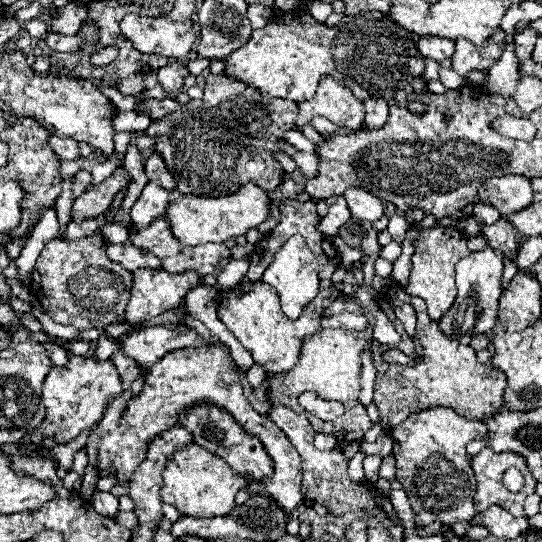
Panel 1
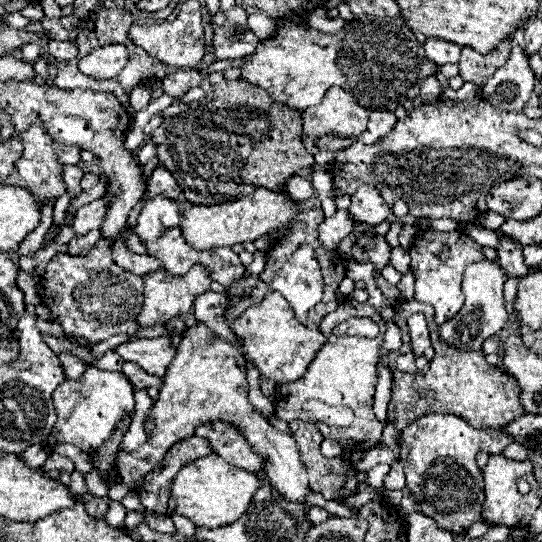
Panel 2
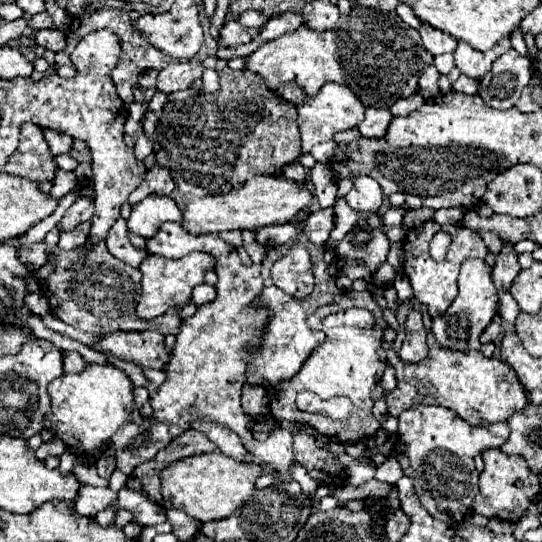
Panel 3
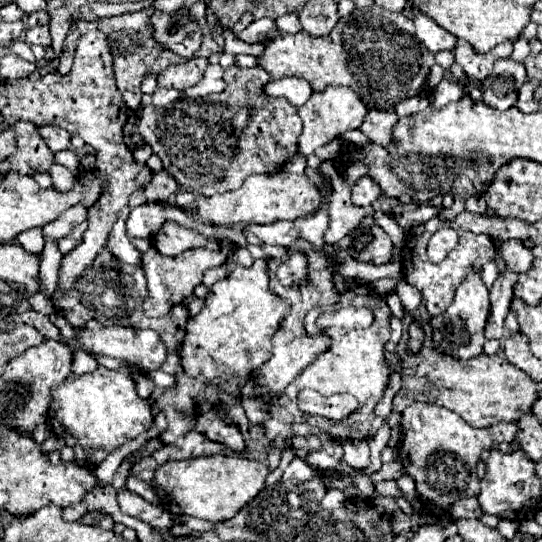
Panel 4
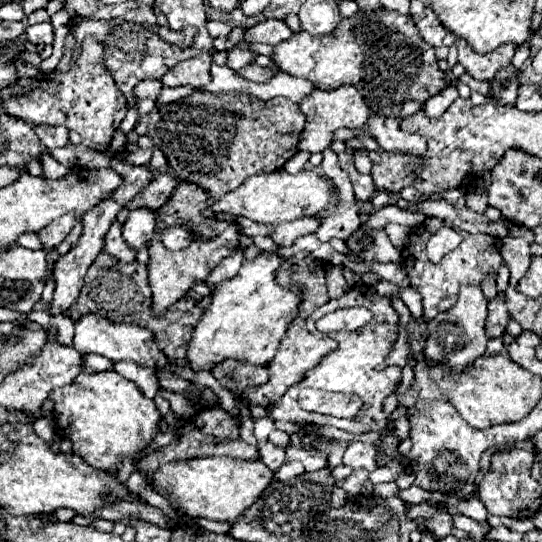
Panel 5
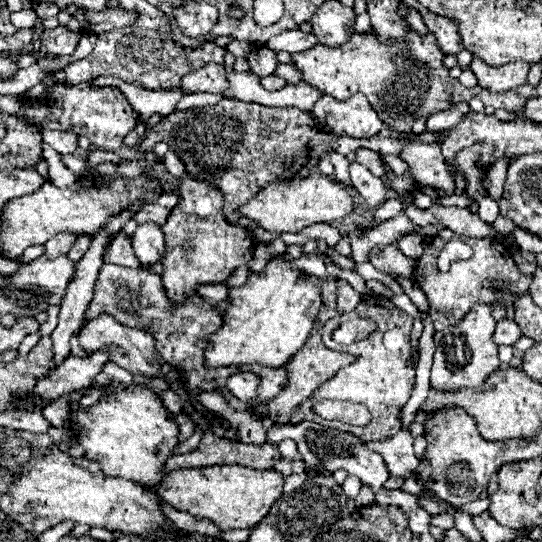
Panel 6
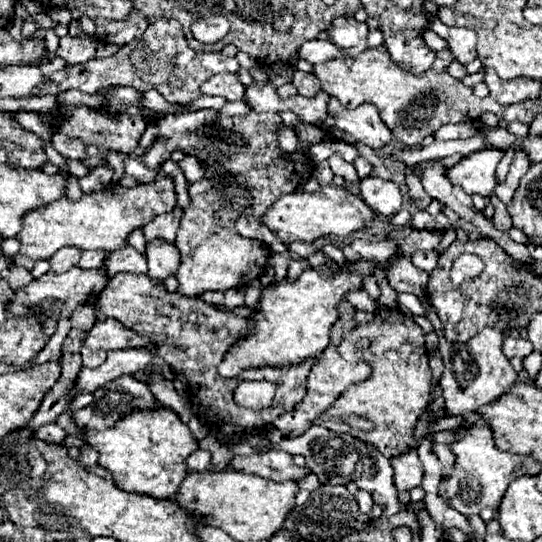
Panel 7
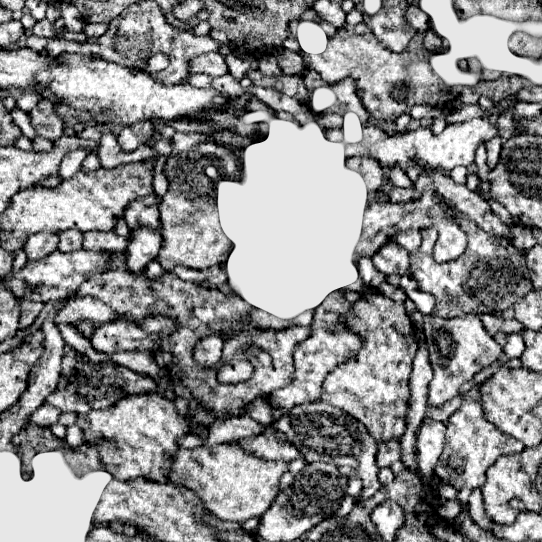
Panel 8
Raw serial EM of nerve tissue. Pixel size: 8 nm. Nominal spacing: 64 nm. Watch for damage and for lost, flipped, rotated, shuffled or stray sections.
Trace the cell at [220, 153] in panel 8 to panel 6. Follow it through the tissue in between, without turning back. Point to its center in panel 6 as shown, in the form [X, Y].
[216, 249]

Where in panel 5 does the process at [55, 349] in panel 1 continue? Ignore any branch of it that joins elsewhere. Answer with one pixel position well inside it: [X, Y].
[93, 363]

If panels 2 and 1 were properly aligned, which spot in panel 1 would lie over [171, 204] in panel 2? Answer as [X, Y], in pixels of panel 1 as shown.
[165, 196]

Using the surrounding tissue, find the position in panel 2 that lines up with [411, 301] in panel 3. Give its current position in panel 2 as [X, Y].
[417, 308]

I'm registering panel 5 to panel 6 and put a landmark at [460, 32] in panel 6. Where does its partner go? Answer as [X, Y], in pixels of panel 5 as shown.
[449, 21]

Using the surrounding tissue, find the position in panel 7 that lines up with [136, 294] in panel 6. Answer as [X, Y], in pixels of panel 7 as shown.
[145, 304]

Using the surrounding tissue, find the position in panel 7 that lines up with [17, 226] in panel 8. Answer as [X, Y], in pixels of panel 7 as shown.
[37, 244]

